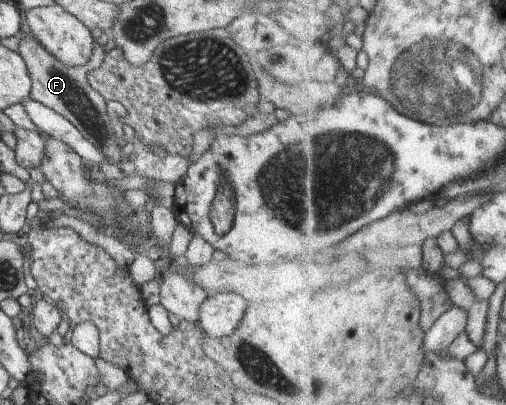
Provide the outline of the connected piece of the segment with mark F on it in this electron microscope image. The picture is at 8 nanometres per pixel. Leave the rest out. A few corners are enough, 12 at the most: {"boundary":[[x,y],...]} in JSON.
{"boundary":[[32,37],[18,54],[31,82],[28,98],[63,116],[113,162],[123,158],[104,110],[90,88],[91,57],[69,67]]}

